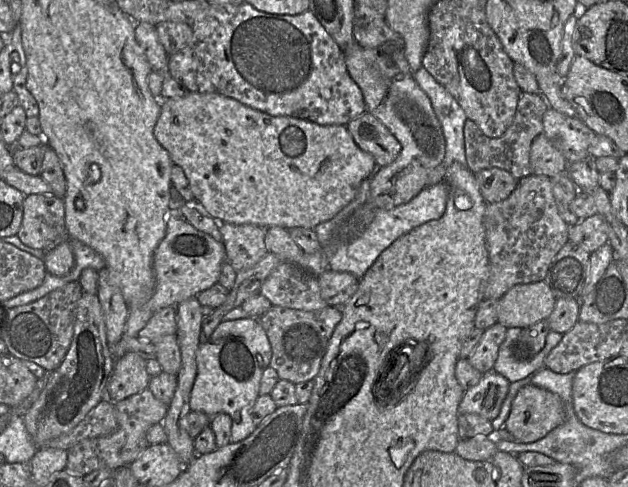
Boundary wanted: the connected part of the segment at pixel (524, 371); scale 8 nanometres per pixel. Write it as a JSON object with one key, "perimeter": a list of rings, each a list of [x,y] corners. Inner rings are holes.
{"perimeter":[[[507,328],[504,341],[499,347],[498,357],[493,371],[504,376],[510,383],[523,380],[540,370],[545,357],[542,350],[529,363],[518,362],[512,353],[513,342],[517,339],[522,328]]]}

